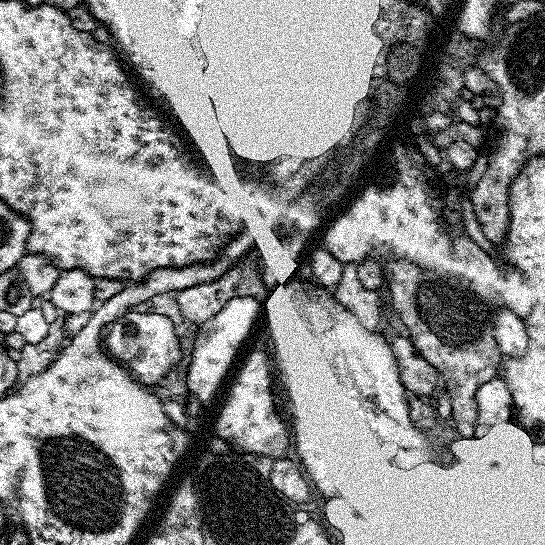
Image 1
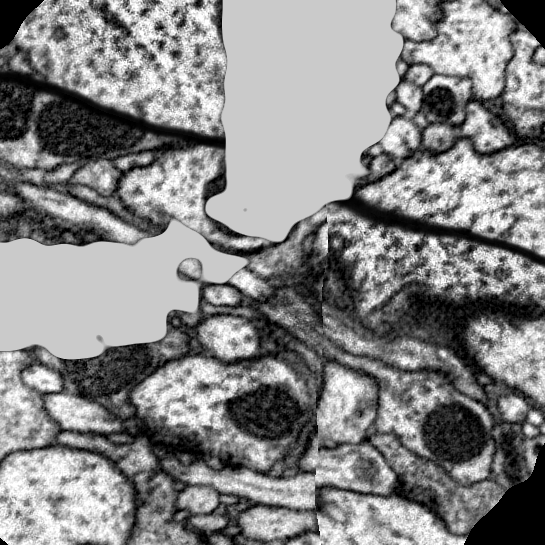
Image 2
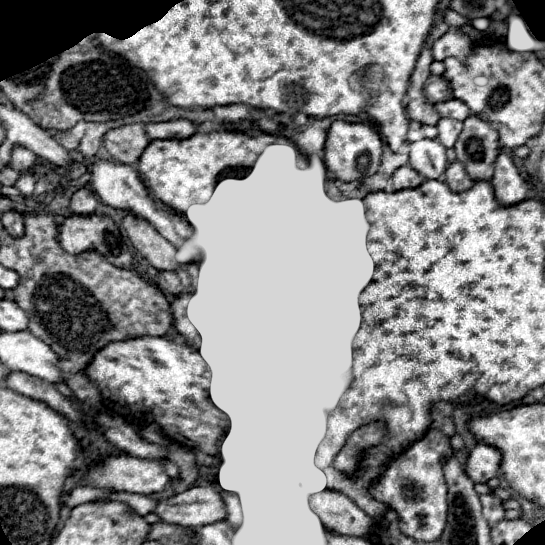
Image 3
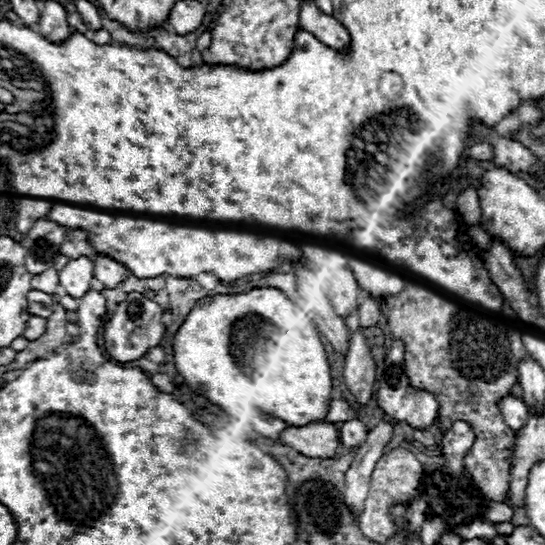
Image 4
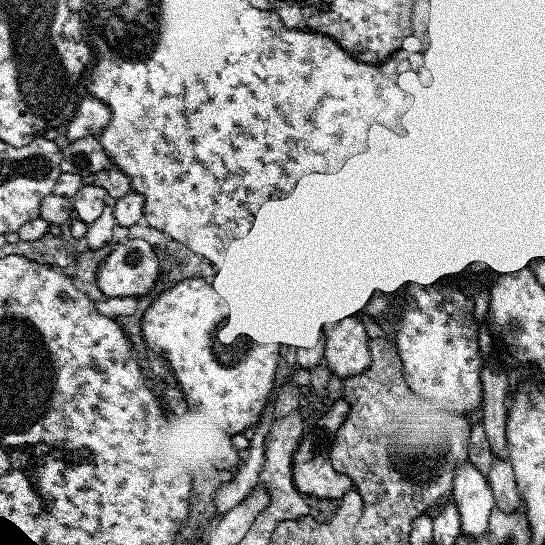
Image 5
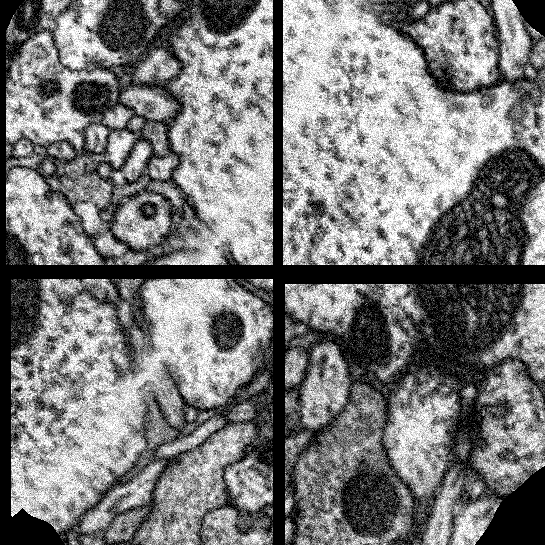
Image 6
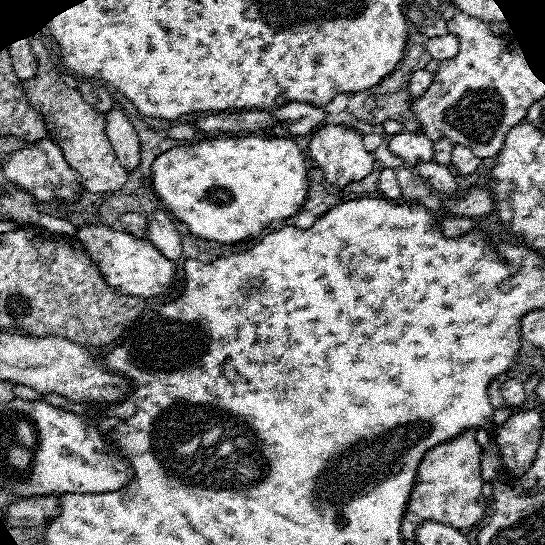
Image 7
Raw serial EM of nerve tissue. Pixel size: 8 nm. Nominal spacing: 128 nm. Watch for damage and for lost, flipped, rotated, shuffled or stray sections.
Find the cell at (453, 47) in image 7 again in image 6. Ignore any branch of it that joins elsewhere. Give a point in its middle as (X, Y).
(23, 149)

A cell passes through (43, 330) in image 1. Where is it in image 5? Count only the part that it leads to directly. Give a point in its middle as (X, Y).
(68, 185)

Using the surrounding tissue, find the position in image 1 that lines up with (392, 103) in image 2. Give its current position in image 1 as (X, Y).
(53, 329)

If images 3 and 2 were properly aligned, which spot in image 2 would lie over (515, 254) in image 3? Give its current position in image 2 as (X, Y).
(502, 205)

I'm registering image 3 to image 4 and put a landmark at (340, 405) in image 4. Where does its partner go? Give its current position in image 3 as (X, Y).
(137, 181)

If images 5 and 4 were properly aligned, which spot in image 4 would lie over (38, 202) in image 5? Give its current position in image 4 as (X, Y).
(28, 300)

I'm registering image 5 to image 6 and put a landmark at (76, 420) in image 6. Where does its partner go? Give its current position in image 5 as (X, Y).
(126, 467)

